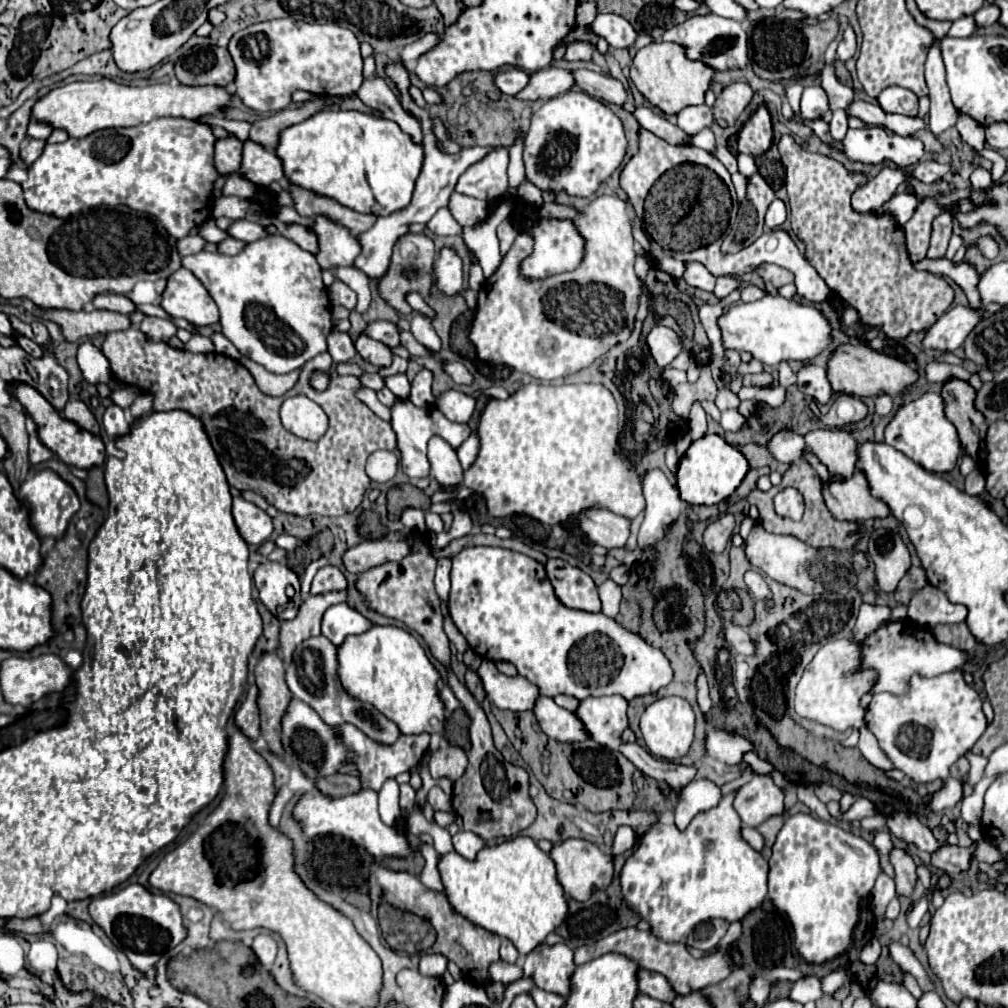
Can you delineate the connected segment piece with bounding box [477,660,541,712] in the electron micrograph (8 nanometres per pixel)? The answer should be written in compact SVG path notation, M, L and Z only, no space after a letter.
M483 660L479 666L479 676L483 680L487 698L495 702L497 708L511 712L525 712L535 708L535 700L541 696L539 688L523 676L505 676L501 674L491 660Z

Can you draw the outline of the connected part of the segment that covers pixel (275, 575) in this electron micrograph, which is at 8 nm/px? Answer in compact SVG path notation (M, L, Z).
M263 562L253 572L253 580L259 590L259 600L275 618L291 620L297 616L299 602L291 602L285 594L285 588L289 584L299 592L299 578L295 572L279 562Z

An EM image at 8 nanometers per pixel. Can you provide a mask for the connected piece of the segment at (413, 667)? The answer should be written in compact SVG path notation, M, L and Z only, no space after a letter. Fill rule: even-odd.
M373 626L365 634L347 636L343 646L337 648L337 656L339 656L339 678L343 688L351 696L373 704L381 714L393 720L403 734L423 734L423 732L435 734L445 730L445 704L439 696L441 674L429 662L425 648L411 632L397 626Z

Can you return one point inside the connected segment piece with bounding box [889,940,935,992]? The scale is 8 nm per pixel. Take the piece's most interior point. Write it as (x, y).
(901, 954)

